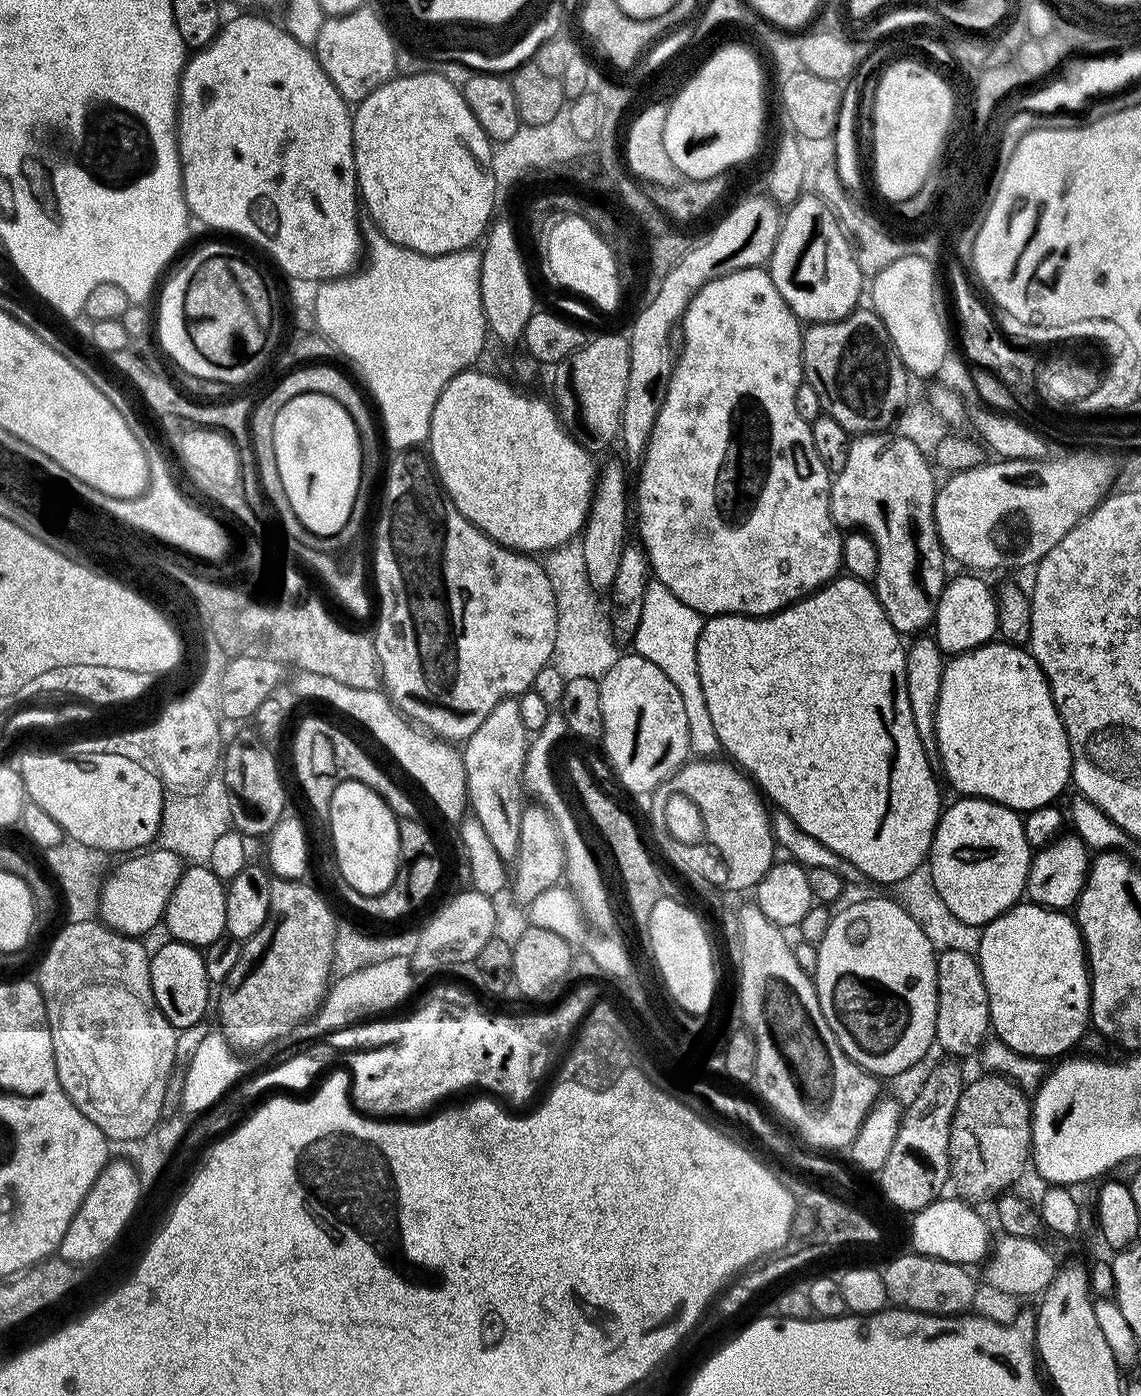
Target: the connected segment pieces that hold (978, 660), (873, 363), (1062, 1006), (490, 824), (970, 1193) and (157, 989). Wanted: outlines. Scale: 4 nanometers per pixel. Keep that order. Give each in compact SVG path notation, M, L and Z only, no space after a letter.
M989 642L987 644L983 644L980 648L975 648L974 650L970 650L969 652L961 652L959 654L953 655L951 659L945 663L944 673L942 674L942 690L938 690L938 710L936 711L936 748L940 751L940 759L938 761L939 767L944 767L944 776L948 779L948 784L953 788L954 791L960 792L961 797L964 798L975 798L977 800L993 800L995 804L1001 804L1002 806L1006 806L1007 808L1013 808L1015 812L1021 814L1027 814L1029 812L1034 811L1036 808L1041 808L1042 806L1046 806L1047 804L1059 801L1059 796L1063 794L1064 787L1069 787L1071 778L1072 778L1072 751L1070 750L1070 746L1068 745L1068 735L1066 734L1066 730L1064 729L1064 723L1062 722L1062 718L1058 714L1058 710L1054 706L1054 698L1050 694L1050 686L1048 685L1047 678L1042 674L1042 670L1038 666L1038 662L1033 658L1031 651L1025 650L1023 647L1010 644L1007 642L999 642L1000 644L996 644L997 642Z
M860 306L855 312L852 312L846 318L835 320L834 322L826 322L825 324L809 323L802 332L804 338L804 380L810 386L814 386L814 391L818 393L820 399L820 407L830 418L834 418L834 422L839 422L841 426L846 426L849 434L871 434L873 432L882 432L891 429L897 423L897 417L903 411L905 405L910 400L908 394L908 380L910 381L910 373L905 368L904 363L900 360L900 356L896 352L896 347L892 345L890 334L886 330L886 326L882 322L882 318L871 307Z
M1021 902L983 925L980 934L978 959L995 1039L1023 1056L1060 1058L1071 1053L1089 1027L1092 1011L1092 982L1075 919L1054 908Z
M518 699L503 700L486 714L486 719L474 734L463 741L462 755L465 768L465 785L468 787L467 803L474 819L490 837L498 858L515 861L519 854L519 822L526 805L520 797L524 783L524 763L528 757L530 733L522 726Z
M983 1074L977 1080L969 1079L954 1110L949 1134L949 1162L951 1183L956 1183L955 1195L967 1202L988 1200L1007 1193L1020 1180L1020 1175L1030 1164L1032 1155L1032 1105L1030 1096L1020 1085L1006 1076Z
M167 942L161 946L157 952L153 951L150 956L150 982L154 990L154 998L158 1002L158 1006L162 1010L162 1014L166 1014L168 1021L178 1030L186 1027L194 1026L200 1020L205 1019L206 1013L209 1011L210 1000L208 1004L208 991L210 985L206 978L206 966L204 965L204 954L199 948L195 948L193 944L181 944L179 942Z

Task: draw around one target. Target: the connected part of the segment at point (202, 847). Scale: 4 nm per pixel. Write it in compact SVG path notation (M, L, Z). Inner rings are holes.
M218 771L203 785L199 792L172 792L163 802L162 822L160 823L159 847L171 850L186 862L207 863L215 841L231 831L233 820L232 798L228 794L223 773ZM185 798L190 802L184 804Z

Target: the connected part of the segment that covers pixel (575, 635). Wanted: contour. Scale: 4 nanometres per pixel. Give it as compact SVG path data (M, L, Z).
M578 540L563 544L562 547L547 553L544 565L554 589L558 614L551 665L565 680L590 677L600 679L617 662L620 650L616 648L618 646L611 633L609 621L605 617L600 618L596 598L598 594L589 582L582 544Z

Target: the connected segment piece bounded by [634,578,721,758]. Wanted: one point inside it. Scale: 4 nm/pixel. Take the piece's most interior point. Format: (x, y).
(668, 632)

